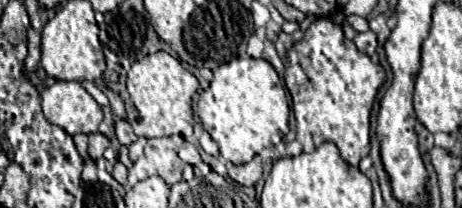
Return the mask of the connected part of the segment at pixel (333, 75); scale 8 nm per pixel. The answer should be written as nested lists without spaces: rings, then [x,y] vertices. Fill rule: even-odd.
[[[316,19],[304,39],[294,43],[284,61],[284,81],[290,91],[292,112],[296,119],[296,135],[304,152],[313,152],[323,141],[336,143],[342,159],[354,167],[358,167],[360,159],[370,153],[370,111],[376,99],[378,89],[386,81],[384,67],[380,63],[372,63],[372,59],[362,53],[354,41],[346,39],[342,27],[332,23],[330,19]],[[302,57],[308,57],[310,63],[302,63]]]

